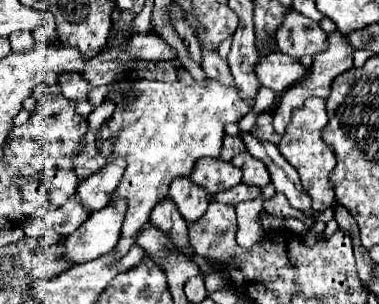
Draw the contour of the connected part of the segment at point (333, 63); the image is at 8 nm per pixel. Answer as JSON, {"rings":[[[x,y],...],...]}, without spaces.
{"rings":[[[333,31],[333,33],[329,35],[329,49],[313,57],[313,65],[311,65],[309,73],[303,77],[303,81],[299,81],[299,83],[293,85],[291,89],[287,89],[287,93],[281,95],[281,101],[279,101],[279,105],[277,105],[277,109],[275,109],[275,115],[273,115],[273,127],[275,127],[275,131],[277,131],[277,133],[283,133],[283,131],[285,131],[285,127],[289,125],[289,119],[291,119],[293,109],[297,109],[299,105],[303,105],[305,99],[309,99],[309,97],[327,99],[327,97],[329,97],[329,91],[331,91],[331,81],[333,81],[337,75],[341,75],[341,73],[345,73],[347,69],[351,69],[351,67],[353,67],[353,47],[349,45],[349,39],[347,39],[343,33]]]}

